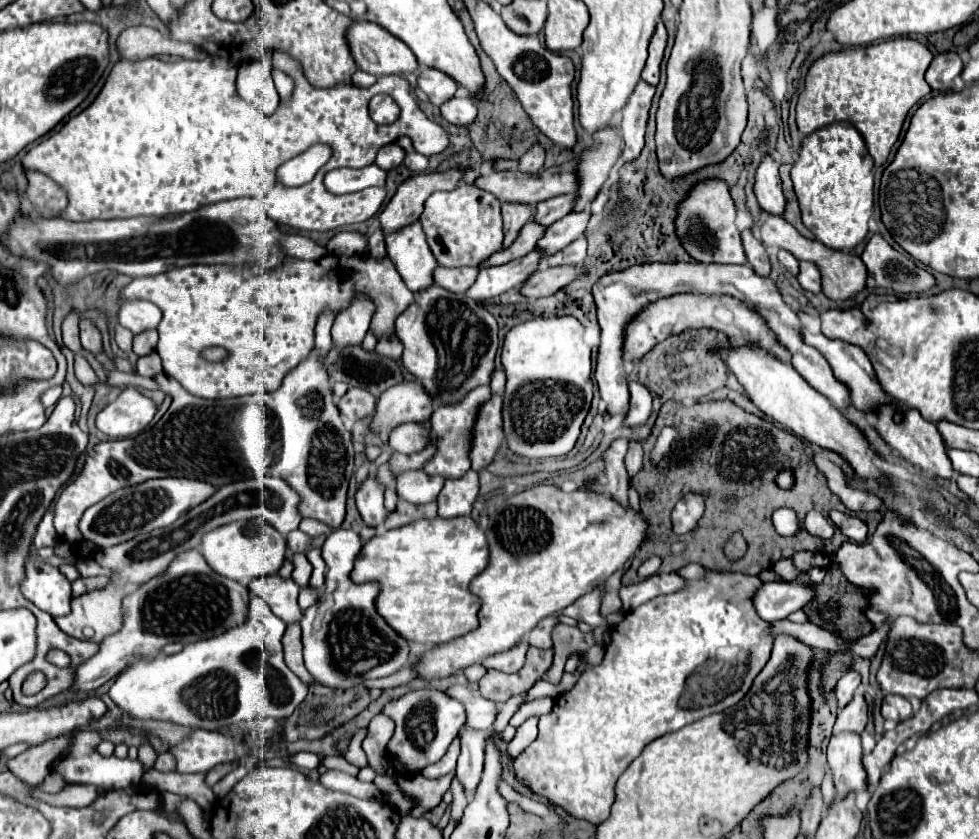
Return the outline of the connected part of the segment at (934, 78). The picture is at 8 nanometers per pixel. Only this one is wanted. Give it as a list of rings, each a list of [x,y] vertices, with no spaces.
[[[943,52],[937,54],[931,62],[931,66],[925,72],[925,80],[933,90],[951,90],[953,78],[959,76],[963,70],[963,62],[957,52]]]

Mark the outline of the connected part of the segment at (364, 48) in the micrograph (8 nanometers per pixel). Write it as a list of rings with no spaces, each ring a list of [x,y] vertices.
[[[353,22],[347,28],[347,36],[345,38],[347,38],[347,44],[349,44],[353,60],[367,74],[373,74],[373,76],[391,76],[391,74],[417,74],[419,72],[417,58],[409,50],[409,46],[403,44],[393,34],[389,34],[387,30],[383,30],[375,22]]]

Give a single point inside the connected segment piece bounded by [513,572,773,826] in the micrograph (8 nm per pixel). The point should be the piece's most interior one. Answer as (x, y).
(680, 657)

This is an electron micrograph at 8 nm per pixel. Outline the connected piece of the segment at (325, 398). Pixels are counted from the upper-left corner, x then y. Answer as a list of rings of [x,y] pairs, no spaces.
[[[311,352],[303,362],[299,362],[281,382],[281,386],[269,394],[271,402],[265,404],[269,410],[267,434],[267,468],[269,476],[277,476],[287,480],[295,490],[299,490],[303,498],[301,514],[305,518],[315,518],[325,522],[329,528],[339,528],[345,518],[345,502],[347,502],[347,484],[353,476],[355,468],[355,450],[349,430],[343,426],[339,408],[333,402],[333,390],[329,386],[329,374],[315,352]]]

